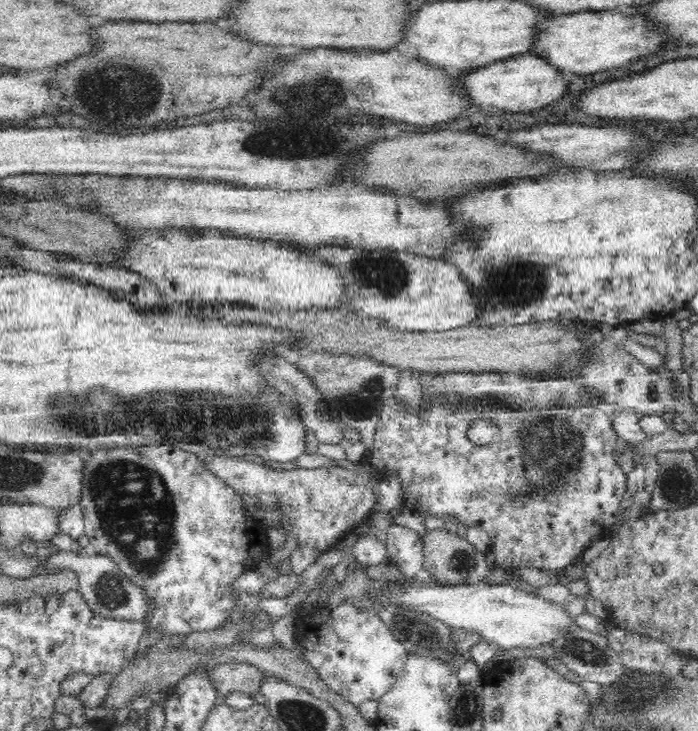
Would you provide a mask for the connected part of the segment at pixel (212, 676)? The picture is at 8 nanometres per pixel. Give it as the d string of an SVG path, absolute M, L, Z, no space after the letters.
M230 661L207 670L207 678L213 683L219 699L230 692L244 692L258 698L265 674L257 666L247 662Z

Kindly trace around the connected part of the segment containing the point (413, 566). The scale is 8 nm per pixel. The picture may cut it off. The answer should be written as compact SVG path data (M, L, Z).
M392 524L387 530L387 552L401 577L412 580L423 577L424 544L417 532Z

